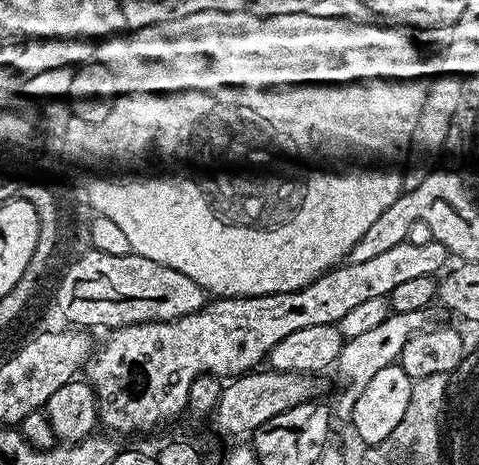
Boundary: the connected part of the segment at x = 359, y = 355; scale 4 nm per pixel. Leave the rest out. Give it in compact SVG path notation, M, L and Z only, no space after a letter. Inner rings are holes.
M428 309L406 311L405 313L389 312L386 323L382 323L379 327L373 327L363 335L354 335L345 340L344 347L334 366L335 372L340 372L340 381L344 384L340 398L337 399L336 405L334 403L337 414L340 412L344 419L351 418L354 403L358 399L358 395L362 395L366 383L370 383L370 379L374 379L374 375L378 375L378 371L382 371L382 367L399 362L402 347L406 347L406 343L411 337L418 335L423 329L429 328L429 315Z

